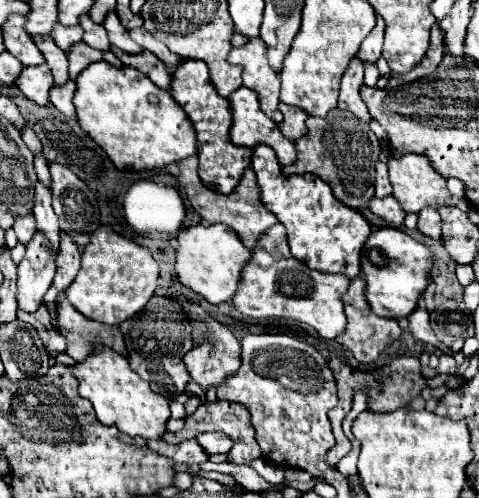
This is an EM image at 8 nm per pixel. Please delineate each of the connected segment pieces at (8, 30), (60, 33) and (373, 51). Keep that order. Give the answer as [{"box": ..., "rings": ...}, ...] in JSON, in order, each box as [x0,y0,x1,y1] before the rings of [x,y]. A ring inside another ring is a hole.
[{"box":[2,14,44,66],"rings":[[[12,14],[8,22],[2,26],[4,30],[4,46],[6,50],[16,56],[24,66],[38,66],[44,62],[40,50],[34,46],[32,36],[24,28],[24,20],[20,14]]]},{"box":[50,24,84,52],"rings":[[[56,24],[54,32],[50,36],[56,40],[56,44],[64,52],[68,52],[68,48],[72,48],[76,42],[82,40],[82,34],[84,34],[82,26],[62,26],[62,24]]]},{"box":[358,14,384,62],"rings":[[[376,14],[376,26],[372,28],[372,32],[364,38],[358,56],[360,60],[368,60],[368,62],[376,62],[382,54],[382,44],[384,44],[384,20],[380,20],[380,16]]]}]

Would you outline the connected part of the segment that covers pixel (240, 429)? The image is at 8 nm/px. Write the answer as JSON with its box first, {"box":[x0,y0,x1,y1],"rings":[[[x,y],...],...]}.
{"box":[162,400,262,466],"rings":[[[214,400],[214,402],[202,402],[198,406],[198,410],[186,418],[186,424],[180,432],[166,432],[162,438],[164,442],[168,444],[180,444],[184,440],[190,440],[190,438],[196,438],[198,434],[202,432],[210,432],[210,430],[218,430],[218,432],[224,432],[228,438],[232,438],[232,448],[228,452],[228,462],[230,464],[236,464],[236,466],[250,466],[252,460],[260,458],[262,452],[260,452],[260,446],[256,444],[254,440],[254,428],[250,426],[250,416],[248,416],[248,410],[244,408],[244,404],[238,404],[238,402],[226,402],[226,400]]]}

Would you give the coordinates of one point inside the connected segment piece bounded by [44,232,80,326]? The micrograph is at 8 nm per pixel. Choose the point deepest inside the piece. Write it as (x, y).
(68, 262)

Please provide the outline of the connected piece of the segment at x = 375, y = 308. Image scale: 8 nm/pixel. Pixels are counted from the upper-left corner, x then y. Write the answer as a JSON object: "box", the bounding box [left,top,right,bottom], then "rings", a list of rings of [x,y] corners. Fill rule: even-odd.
{"box":[362,228,434,318],"rings":[[[380,228],[380,230],[372,232],[362,248],[362,272],[366,276],[366,300],[372,308],[372,312],[378,316],[384,316],[384,318],[410,316],[412,310],[416,308],[418,300],[422,298],[426,286],[430,284],[432,266],[434,266],[432,250],[426,244],[422,244],[422,242],[414,240],[412,236],[408,236],[406,232],[402,232],[400,228]]]}

